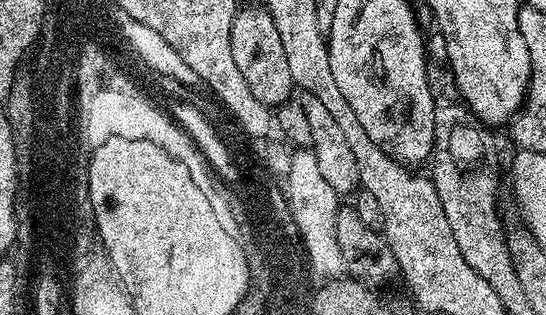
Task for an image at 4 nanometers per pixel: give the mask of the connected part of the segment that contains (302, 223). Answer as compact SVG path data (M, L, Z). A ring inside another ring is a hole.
M300 146L293 151L290 170L282 180L282 189L307 263L312 263L313 270L320 278L343 277L342 249L338 247L338 237L334 234L334 218L340 213L342 196L334 190L334 186L326 183L325 176L319 172L318 158L314 158L311 147Z

